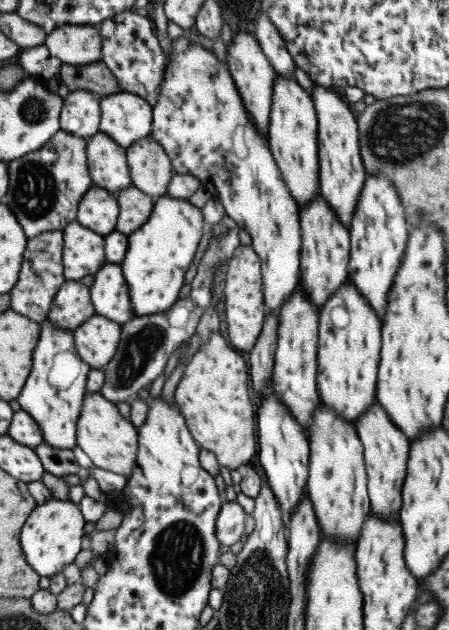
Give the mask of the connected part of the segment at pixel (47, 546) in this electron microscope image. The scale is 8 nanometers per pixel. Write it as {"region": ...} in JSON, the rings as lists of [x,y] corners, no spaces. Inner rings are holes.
{"region":[[[53,498],[44,504],[37,504],[34,512],[28,516],[22,534],[20,534],[20,544],[26,556],[26,562],[40,576],[49,578],[62,572],[66,566],[72,564],[78,553],[84,548],[82,544],[84,537],[84,520],[78,505],[72,501],[63,501]]]}

